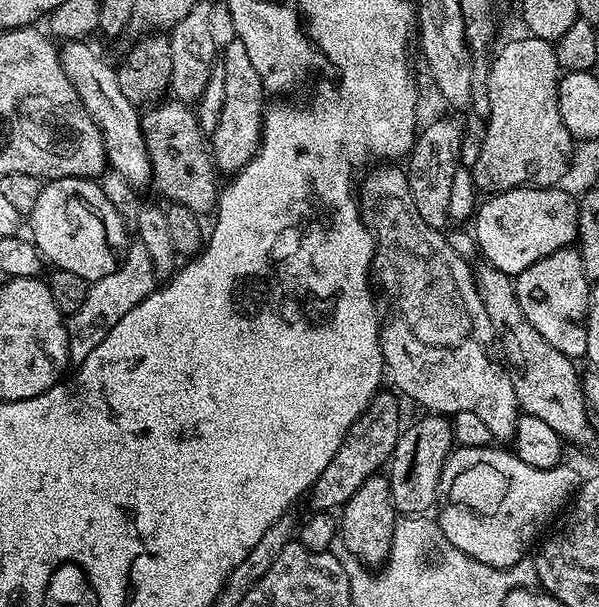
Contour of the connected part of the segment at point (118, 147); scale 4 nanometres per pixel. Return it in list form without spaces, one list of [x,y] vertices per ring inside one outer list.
[[[66,40],[60,45],[61,65],[75,86],[75,94],[96,122],[97,129],[105,143],[105,159],[114,172],[123,174],[133,188],[144,190],[150,187],[153,167],[149,161],[149,151],[145,145],[145,135],[141,129],[141,116],[138,105],[127,102],[123,89],[119,86],[116,67],[108,64],[85,40]]]

